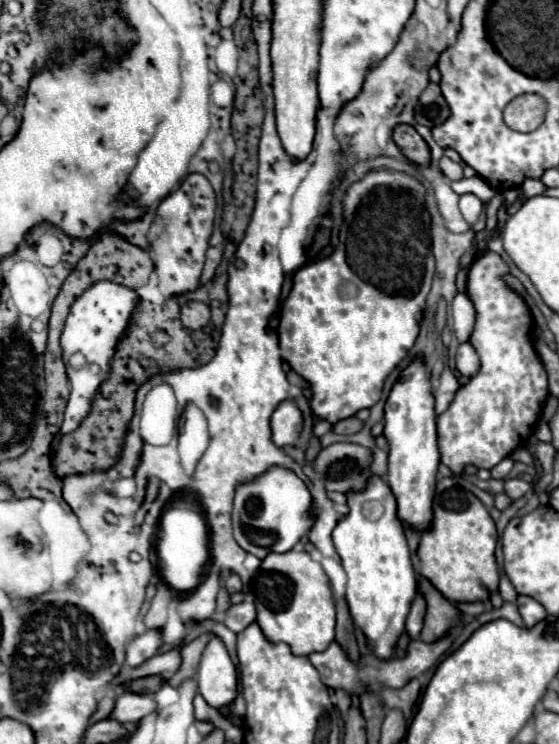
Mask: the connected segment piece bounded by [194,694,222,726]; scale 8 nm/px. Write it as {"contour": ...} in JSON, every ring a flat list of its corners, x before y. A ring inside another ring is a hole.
{"contour":[[196,694,196,698,194,698,194,716,196,716,196,720,210,720,216,726,220,726,220,722,222,722,218,710,208,706,208,702,200,694]]}

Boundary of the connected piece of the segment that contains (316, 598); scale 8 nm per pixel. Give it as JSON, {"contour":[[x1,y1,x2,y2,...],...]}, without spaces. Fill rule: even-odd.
{"contour":[[296,550,268,554,252,580,252,592,256,596,256,622,268,642,286,644,292,654,308,656,312,652,324,652,334,640,336,608,330,580,310,554]]}

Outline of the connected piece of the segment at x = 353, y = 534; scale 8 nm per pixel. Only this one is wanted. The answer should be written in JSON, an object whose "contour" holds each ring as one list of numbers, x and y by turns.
{"contour":[[376,474,368,478,368,486,364,486,364,490,352,490,346,498,348,514,332,532,336,552,348,574,346,602,354,624,366,636,368,648,378,658,390,658,398,636,404,632,412,598,416,596,416,574,404,528,396,514,396,498,390,486]]}

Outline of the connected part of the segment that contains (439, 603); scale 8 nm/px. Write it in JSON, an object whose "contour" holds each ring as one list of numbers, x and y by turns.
{"contour":[[424,578,418,584,418,592,426,600,426,616,424,616,424,628,420,632,420,638,424,642,434,642,442,638,448,632,448,628,452,628,458,622,460,612]]}

